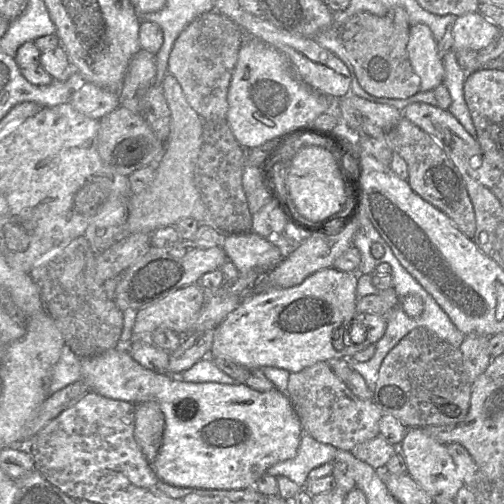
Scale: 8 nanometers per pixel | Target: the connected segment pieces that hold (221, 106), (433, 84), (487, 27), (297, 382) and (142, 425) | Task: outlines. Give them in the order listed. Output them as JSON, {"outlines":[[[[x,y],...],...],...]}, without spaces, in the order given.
{"outlines":[[[[212,10],[196,17],[176,39],[168,60],[168,72],[178,80],[188,103],[203,122],[226,119],[228,88],[239,49],[247,36],[238,24]]],[[[415,24],[410,26],[407,52],[411,66],[420,78],[420,91],[434,90],[444,81],[445,70],[443,58],[439,56],[437,44],[438,43],[427,25]]],[[[479,12],[457,17],[453,26],[453,47],[457,51],[481,51],[488,47],[502,31]]],[[[326,361],[290,373],[286,394],[300,419],[303,431],[321,443],[350,451],[357,444],[379,435],[379,421],[383,415],[379,407],[373,400],[357,397]]],[[[156,402],[137,405],[134,436],[146,460],[152,464],[161,447],[164,415]]]]}

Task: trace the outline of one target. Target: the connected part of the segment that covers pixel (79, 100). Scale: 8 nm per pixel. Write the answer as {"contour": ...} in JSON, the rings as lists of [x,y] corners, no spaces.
{"contour":[[[86,82],[73,92],[69,103],[85,116],[99,120],[120,106],[119,92]]]}

